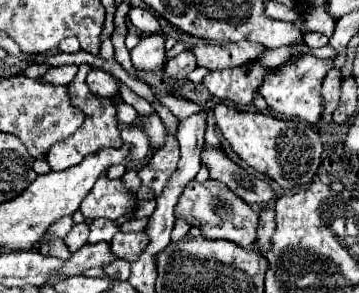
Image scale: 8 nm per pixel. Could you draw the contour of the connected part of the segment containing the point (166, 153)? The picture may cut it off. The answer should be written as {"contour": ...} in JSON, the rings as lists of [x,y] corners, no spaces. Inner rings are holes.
{"contour":[[[167,132],[165,144],[161,148],[157,148],[153,158],[137,172],[137,176],[141,178],[141,184],[147,186],[155,194],[155,198],[163,192],[163,188],[167,186],[167,182],[175,174],[179,158],[181,158],[179,142],[177,142],[175,134]]]}

